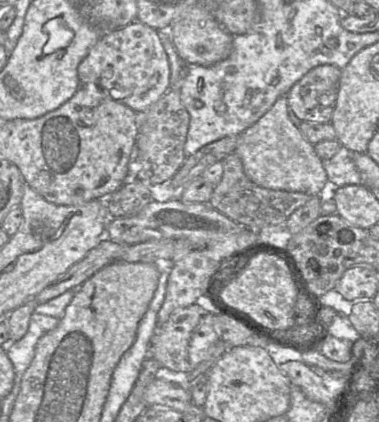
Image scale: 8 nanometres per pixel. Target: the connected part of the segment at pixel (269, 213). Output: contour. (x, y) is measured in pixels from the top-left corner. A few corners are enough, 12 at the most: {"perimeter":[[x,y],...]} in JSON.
{"perimeter":[[236,153],[209,204],[250,229],[283,226],[313,197],[246,176]]}

